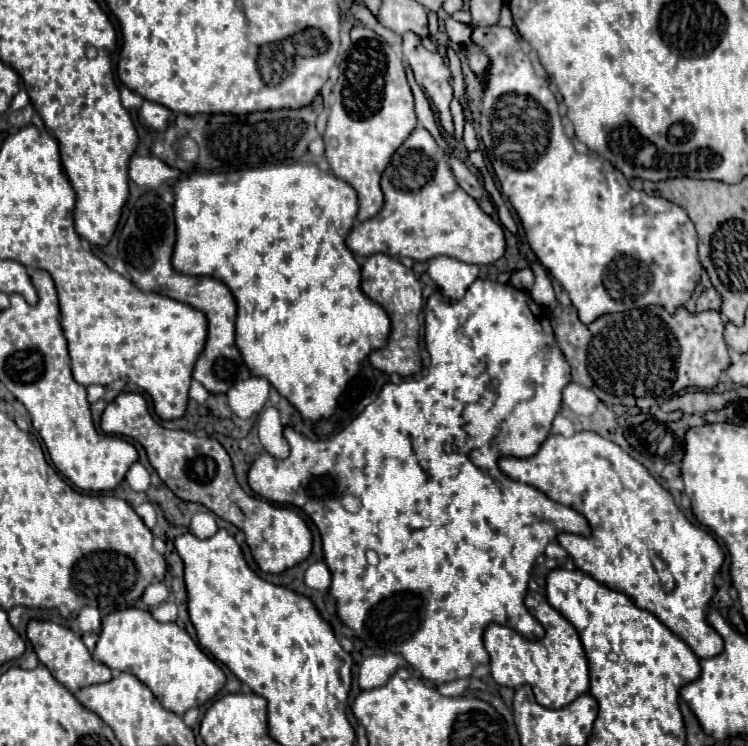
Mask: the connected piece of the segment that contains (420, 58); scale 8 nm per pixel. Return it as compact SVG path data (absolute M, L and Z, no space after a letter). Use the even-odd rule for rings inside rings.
M414 33L404 35L402 53L406 61L410 63L418 85L424 89L424 93L436 107L438 123L442 131L448 137L452 137L454 123L452 123L452 113L450 113L450 101L454 95L452 95L452 85L450 85L450 69L444 65L442 55L428 51L420 43L420 37L416 37Z

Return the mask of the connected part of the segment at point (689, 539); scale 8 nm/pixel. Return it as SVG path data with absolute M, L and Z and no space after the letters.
M582 431L572 437L550 435L536 455L528 459L504 457L498 465L510 479L542 491L552 501L572 507L588 519L592 527L590 537L568 533L558 537L558 543L570 553L580 571L588 573L598 583L632 597L638 607L654 613L672 633L688 643L700 659L720 655L724 641L714 627L708 625L706 607L716 591L714 577L724 563L724 551L710 533L694 527L684 513L680 513L670 491L666 491L640 461L622 451L614 441L608 441L592 431Z

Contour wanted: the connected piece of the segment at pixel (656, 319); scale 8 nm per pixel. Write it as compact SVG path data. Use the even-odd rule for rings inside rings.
M558 305L552 311L552 327L556 333L558 347L566 355L572 367L572 381L596 393L596 397L608 407L614 405L640 405L648 407L650 403L660 403L670 399L674 393L686 387L714 389L720 383L720 375L728 369L730 353L722 339L724 323L718 311L690 313L686 309L678 309L676 315L666 313L662 307L646 307L632 309L626 313L610 313L598 317L594 323L584 325L574 307Z

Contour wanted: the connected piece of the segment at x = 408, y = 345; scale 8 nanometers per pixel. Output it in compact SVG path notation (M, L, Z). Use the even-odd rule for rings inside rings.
M376 253L376 255L368 257L368 261L362 267L362 291L372 301L380 301L380 305L386 309L386 313L392 321L388 345L374 351L370 355L370 363L384 373L398 373L400 377L410 377L410 375L418 373L422 369L422 357L420 357L420 345L418 345L418 337L420 337L418 313L422 309L422 287L420 287L420 281L416 279L414 271L384 253ZM388 285L392 287L392 293L390 293L392 299L384 301L382 291ZM376 291L380 291L380 299L376 299Z

